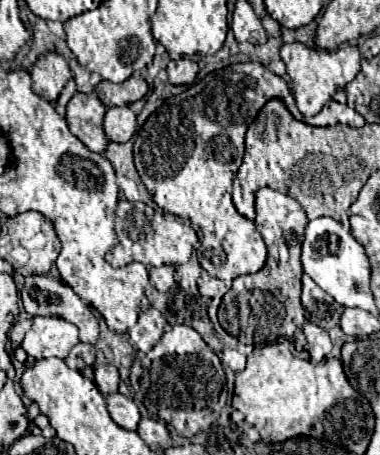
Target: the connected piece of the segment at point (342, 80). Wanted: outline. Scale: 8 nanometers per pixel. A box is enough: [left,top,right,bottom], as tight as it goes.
[281,42,361,116]

